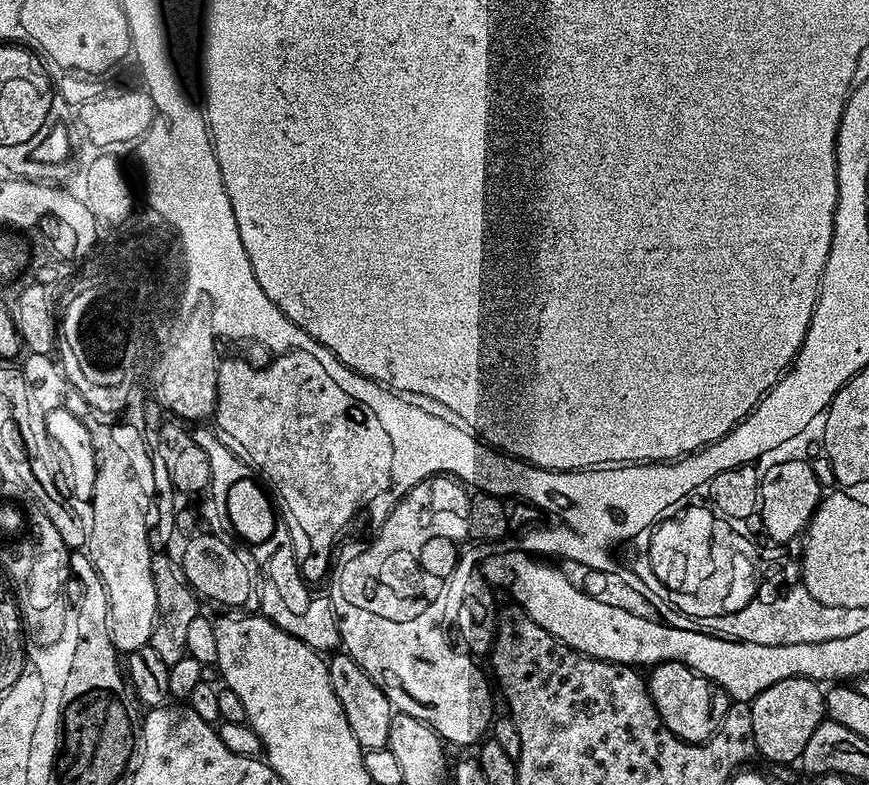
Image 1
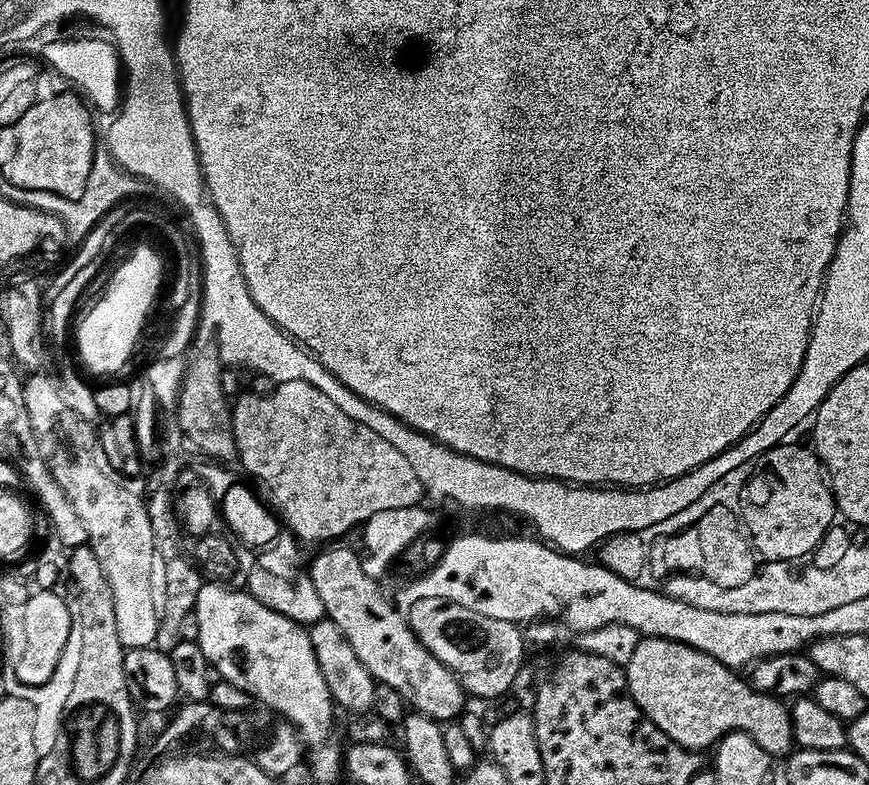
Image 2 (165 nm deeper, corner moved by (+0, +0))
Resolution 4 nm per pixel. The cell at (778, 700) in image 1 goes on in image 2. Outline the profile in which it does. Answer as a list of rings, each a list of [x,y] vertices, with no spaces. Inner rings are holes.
[[[657,636],[640,638],[630,657],[630,662],[623,667],[624,677],[628,679],[628,693],[658,730],[662,730],[675,744],[689,750],[711,749],[729,732],[745,732],[766,754],[784,758],[793,751],[796,735],[792,729],[792,713],[789,705],[780,696],[767,692],[756,692],[743,675],[727,668],[718,658],[702,650],[692,648],[677,640],[667,640]]]

